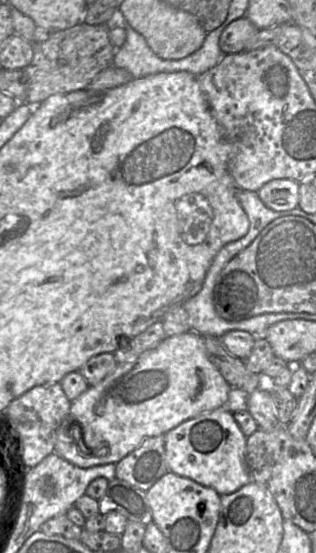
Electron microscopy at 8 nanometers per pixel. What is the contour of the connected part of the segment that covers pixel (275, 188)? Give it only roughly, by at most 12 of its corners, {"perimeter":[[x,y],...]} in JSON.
{"perimeter":[[271,180],[257,194],[274,211],[299,206],[299,183]]}

